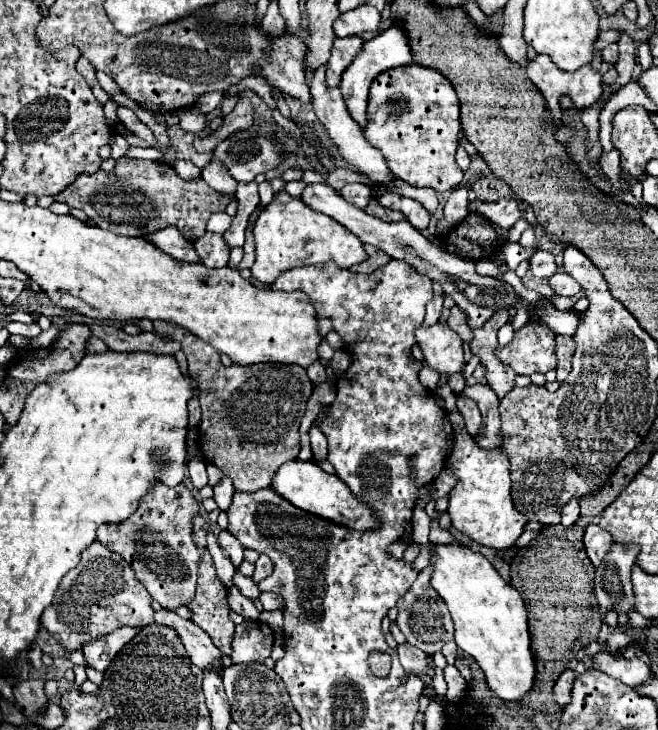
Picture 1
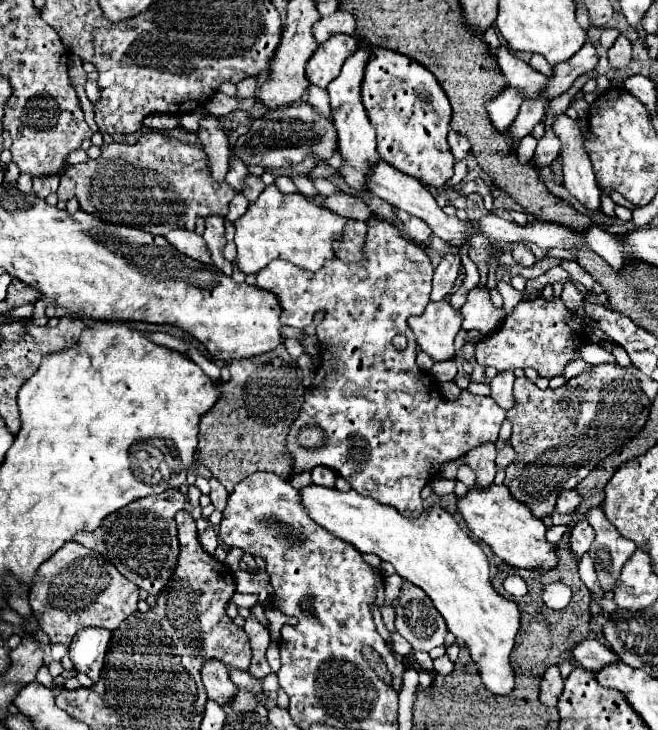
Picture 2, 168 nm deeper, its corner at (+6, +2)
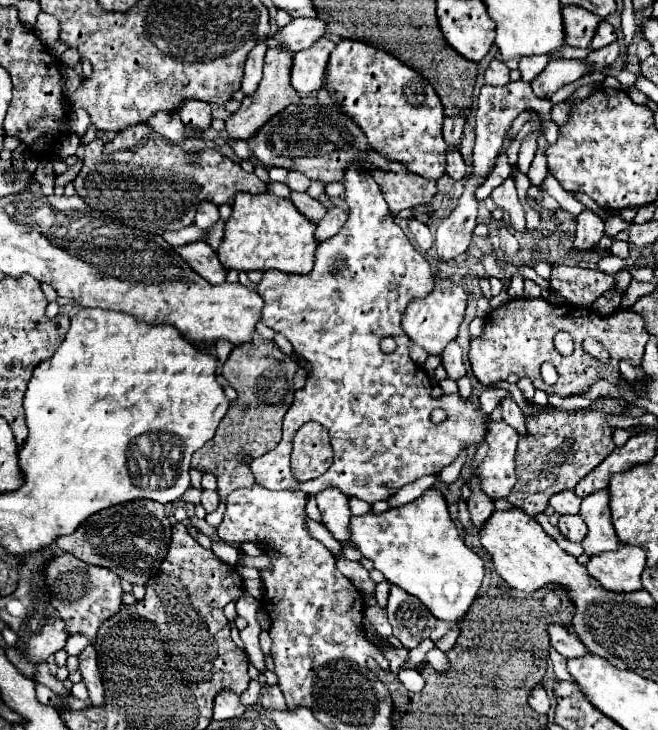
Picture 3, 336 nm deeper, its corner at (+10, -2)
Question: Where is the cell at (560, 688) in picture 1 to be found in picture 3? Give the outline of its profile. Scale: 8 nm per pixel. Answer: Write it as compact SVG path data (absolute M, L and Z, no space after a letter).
M541 685L536 686L537 690L531 692L529 696L529 706L539 712L539 714L547 714L549 712L549 698L547 698L547 692L543 690Z

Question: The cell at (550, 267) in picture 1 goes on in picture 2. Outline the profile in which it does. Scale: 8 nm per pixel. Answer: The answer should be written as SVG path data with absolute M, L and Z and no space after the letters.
M513 244L511 246L511 254L513 254L513 258L521 264L521 266L535 266L535 254L527 248L527 246L523 246L523 244Z

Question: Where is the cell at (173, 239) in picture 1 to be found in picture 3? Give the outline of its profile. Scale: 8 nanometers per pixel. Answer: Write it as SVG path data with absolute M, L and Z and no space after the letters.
M191 242L191 244L179 246L175 250L209 284L225 282L227 268L217 260L217 252L213 248L209 248L207 242Z

